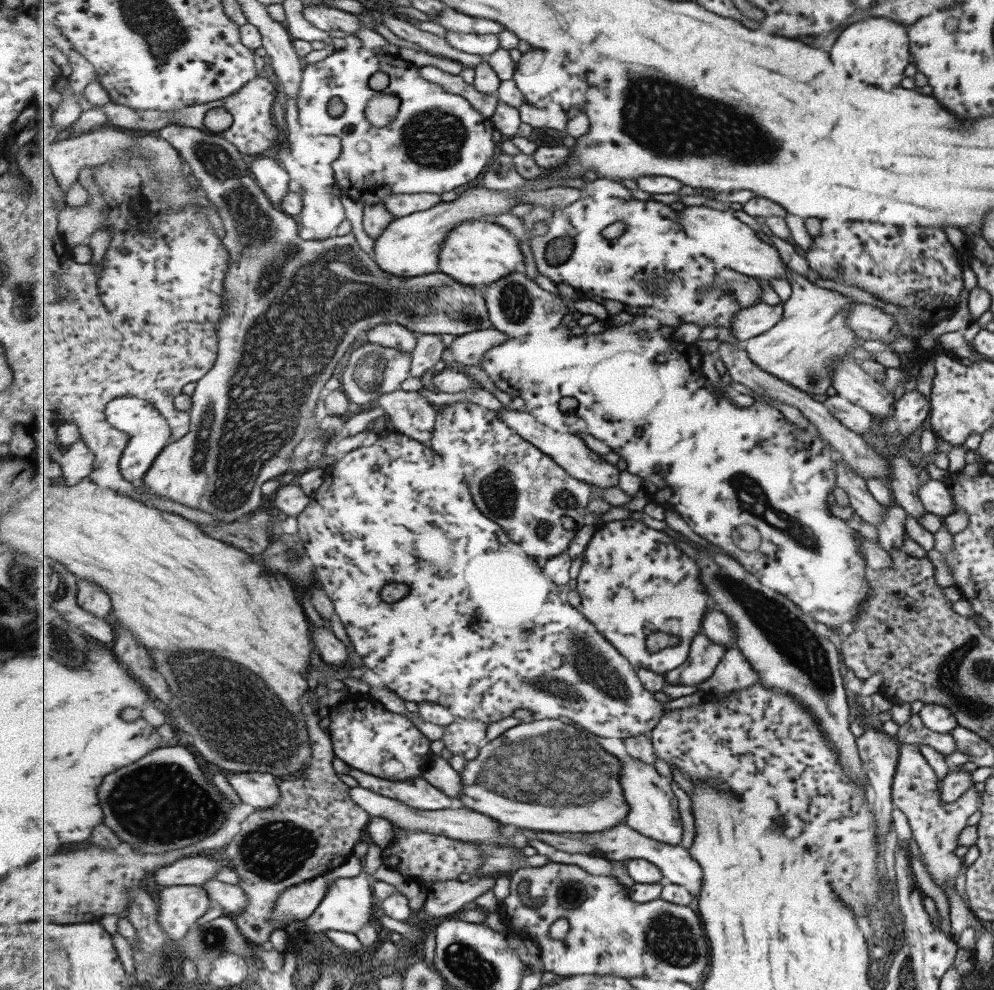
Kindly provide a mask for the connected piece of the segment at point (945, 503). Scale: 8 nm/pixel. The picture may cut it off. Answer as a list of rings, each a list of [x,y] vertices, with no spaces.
[[[929,479],[918,487],[918,498],[924,505],[926,513],[947,517],[956,512],[953,498],[943,481]]]

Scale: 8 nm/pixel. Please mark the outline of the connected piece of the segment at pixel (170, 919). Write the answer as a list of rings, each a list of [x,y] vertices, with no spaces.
[[[205,886],[165,887],[159,900],[161,925],[172,939],[185,939],[214,904]]]

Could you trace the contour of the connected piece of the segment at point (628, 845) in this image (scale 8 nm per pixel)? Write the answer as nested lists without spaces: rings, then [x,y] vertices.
[[[627,822],[620,823],[609,831],[575,834],[575,836],[594,845],[596,850],[604,853],[603,857],[610,862],[638,858],[650,860],[662,869],[667,882],[687,886],[698,899],[701,895],[702,887],[705,885],[703,866],[684,846],[672,846],[672,844],[666,844],[667,842],[646,836],[643,832],[632,828]]]

